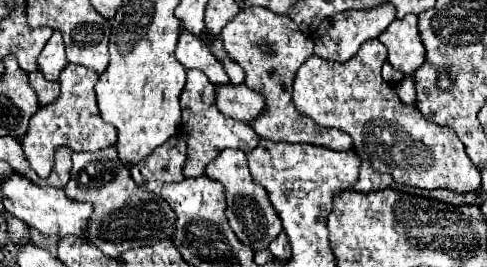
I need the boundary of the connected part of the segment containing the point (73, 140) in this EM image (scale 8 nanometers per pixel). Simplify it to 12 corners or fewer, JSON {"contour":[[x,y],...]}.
{"contour":[[69,63],[59,99],[31,117],[21,139],[39,177],[55,149],[115,145],[93,89],[97,73]]}

